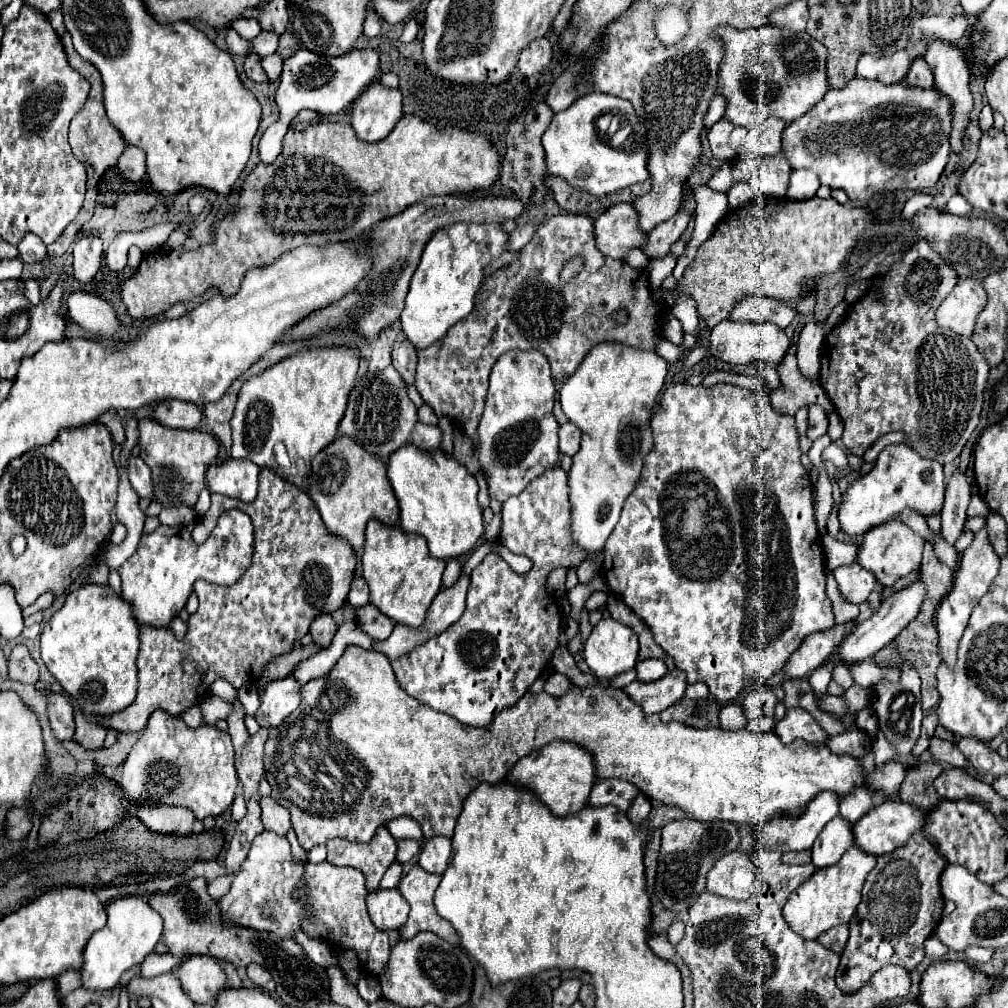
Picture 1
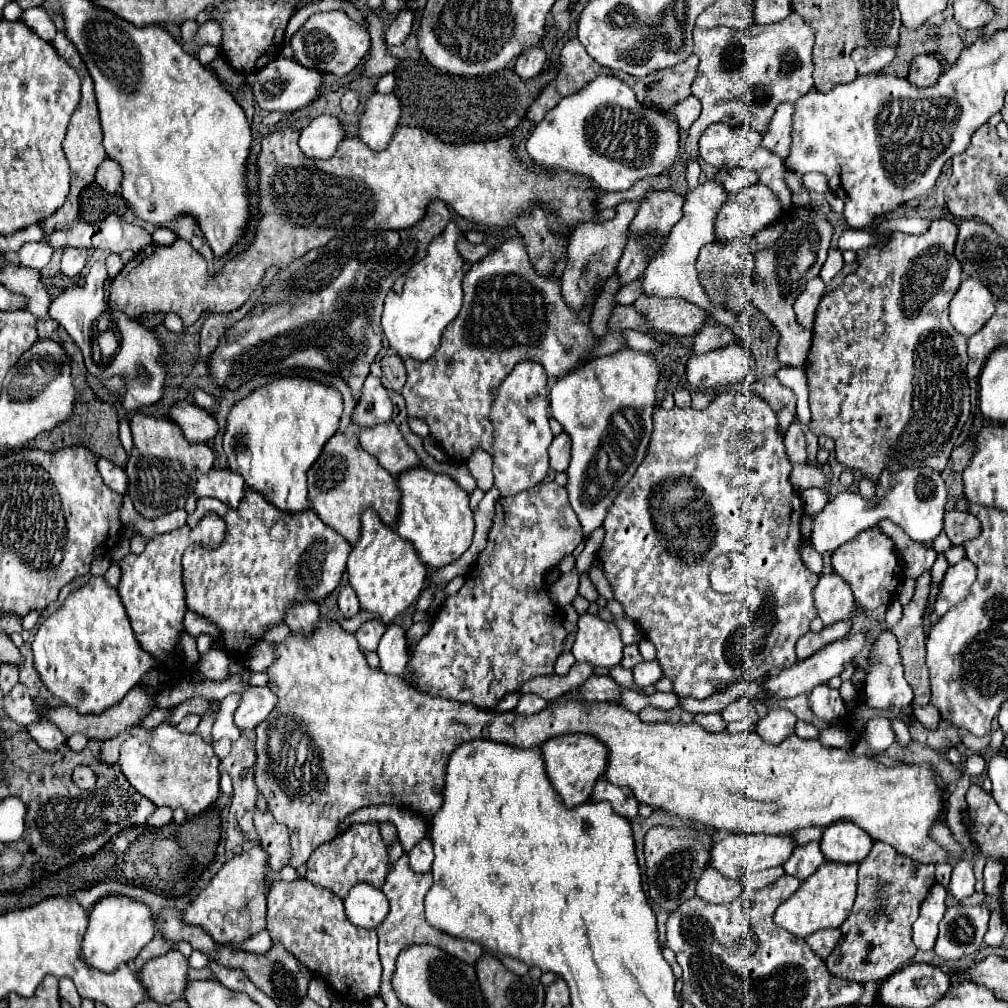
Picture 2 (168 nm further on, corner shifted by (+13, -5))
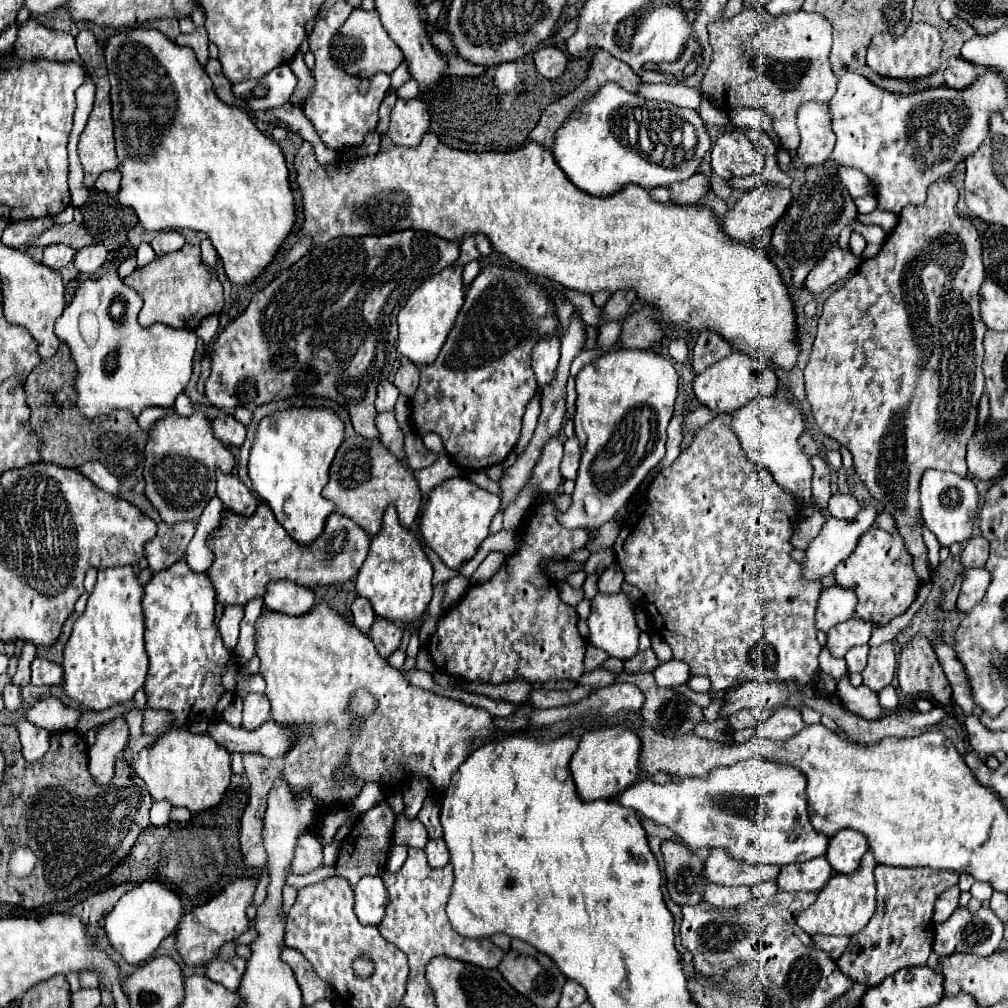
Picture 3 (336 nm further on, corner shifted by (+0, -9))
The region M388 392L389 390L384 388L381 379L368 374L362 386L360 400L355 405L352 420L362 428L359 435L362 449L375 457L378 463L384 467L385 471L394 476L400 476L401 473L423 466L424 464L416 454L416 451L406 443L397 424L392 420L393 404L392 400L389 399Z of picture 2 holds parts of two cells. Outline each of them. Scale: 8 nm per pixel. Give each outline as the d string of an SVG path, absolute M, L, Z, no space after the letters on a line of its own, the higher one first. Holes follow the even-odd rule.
M368 374L361 390L360 400L353 411L352 420L360 428L374 427L392 420L393 404L389 390L384 388L381 379Z
M394 420L361 429L359 442L364 451L394 476L424 465L416 451L406 443Z

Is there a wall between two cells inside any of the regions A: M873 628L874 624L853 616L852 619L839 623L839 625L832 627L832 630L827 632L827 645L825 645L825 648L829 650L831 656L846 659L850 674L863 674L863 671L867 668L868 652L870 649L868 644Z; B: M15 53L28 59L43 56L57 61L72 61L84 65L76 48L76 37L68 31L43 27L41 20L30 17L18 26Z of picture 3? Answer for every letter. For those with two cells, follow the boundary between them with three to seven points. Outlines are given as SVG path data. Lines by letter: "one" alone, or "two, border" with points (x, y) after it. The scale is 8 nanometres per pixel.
A: two, border (867, 644), (853, 646), (844, 655), (845, 657)
B: one

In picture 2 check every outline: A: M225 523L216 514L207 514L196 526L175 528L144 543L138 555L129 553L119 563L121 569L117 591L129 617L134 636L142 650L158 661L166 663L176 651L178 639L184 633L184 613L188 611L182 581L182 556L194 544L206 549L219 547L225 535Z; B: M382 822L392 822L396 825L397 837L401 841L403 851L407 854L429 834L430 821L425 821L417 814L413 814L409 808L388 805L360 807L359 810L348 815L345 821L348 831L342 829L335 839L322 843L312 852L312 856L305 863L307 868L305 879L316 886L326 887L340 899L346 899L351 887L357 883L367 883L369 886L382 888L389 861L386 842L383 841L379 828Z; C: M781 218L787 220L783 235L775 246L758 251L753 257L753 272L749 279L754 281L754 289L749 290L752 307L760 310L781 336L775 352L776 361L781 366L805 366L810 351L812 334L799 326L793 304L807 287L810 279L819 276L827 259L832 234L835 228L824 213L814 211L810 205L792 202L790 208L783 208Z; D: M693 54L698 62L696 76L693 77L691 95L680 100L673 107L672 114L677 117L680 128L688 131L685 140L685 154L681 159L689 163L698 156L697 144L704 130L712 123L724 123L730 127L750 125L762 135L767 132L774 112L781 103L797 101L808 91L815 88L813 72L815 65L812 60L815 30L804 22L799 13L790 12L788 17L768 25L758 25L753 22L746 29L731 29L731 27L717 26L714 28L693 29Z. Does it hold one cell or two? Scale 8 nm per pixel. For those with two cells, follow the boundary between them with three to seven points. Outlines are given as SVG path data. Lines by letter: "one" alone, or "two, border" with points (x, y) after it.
A: one
B: two, border (378, 824), (374, 821), (368, 821), (354, 822), (348, 825)
C: one
D: two, border (691, 94), (698, 99), (701, 109), (688, 130)

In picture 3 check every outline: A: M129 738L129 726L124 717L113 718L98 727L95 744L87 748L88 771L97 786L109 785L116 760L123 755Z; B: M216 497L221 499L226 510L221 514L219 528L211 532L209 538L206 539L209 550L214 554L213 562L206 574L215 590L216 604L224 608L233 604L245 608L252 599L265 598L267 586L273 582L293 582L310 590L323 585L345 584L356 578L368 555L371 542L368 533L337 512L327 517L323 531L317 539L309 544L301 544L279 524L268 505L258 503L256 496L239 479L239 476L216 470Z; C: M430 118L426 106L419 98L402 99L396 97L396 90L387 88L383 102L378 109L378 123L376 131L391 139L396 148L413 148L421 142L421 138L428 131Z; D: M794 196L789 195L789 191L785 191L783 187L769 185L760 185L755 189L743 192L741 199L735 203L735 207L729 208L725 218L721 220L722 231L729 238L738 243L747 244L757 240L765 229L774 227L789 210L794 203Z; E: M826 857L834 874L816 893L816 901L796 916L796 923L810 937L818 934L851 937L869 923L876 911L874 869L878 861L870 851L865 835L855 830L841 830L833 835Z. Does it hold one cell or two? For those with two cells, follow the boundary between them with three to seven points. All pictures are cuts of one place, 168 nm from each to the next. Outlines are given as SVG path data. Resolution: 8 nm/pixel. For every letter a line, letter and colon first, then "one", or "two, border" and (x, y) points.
A: one
B: two, border (258, 503), (249, 515), (241, 515), (232, 510), (226, 510)
C: two, border (397, 97), (389, 113), (386, 132)
D: one
E: two, border (869, 851), (860, 860), (859, 866), (856, 869), (847, 873), (834, 872)

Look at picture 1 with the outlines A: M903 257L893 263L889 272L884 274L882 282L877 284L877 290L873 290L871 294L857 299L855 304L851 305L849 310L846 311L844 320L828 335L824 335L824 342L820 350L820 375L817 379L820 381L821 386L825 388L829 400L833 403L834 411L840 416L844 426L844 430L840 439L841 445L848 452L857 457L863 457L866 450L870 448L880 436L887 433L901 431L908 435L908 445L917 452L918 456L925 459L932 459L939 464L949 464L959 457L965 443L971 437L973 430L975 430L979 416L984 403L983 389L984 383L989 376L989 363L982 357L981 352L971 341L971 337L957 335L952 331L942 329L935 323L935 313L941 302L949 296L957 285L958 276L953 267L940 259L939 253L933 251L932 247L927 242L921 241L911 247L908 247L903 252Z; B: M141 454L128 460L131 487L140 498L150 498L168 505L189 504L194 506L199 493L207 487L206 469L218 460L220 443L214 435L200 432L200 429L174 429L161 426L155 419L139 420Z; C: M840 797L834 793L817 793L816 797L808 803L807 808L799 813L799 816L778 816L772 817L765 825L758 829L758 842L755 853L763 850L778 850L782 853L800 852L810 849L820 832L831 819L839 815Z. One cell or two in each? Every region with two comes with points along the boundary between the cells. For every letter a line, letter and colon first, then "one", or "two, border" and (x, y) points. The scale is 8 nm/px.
A: one
B: two, border (139, 457), (150, 469), (154, 498)
C: one

